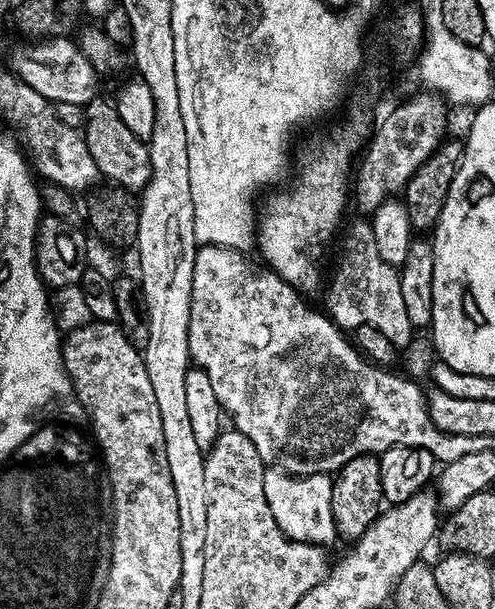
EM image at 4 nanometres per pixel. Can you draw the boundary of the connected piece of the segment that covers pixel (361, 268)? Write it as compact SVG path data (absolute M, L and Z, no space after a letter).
M367 219L354 221L342 240L340 250L336 262L338 268L326 294L325 313L339 329L372 326L380 330L395 348L404 349L414 337L414 328L403 305L399 271L386 264L379 255L371 223Z

